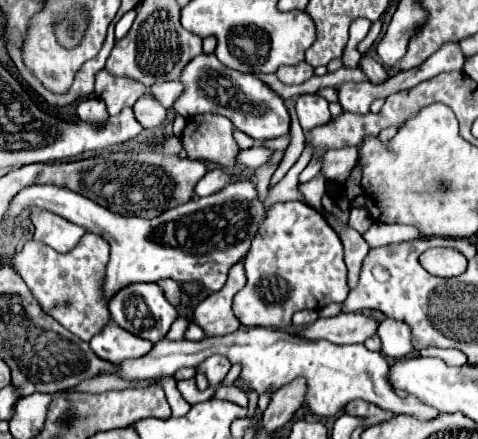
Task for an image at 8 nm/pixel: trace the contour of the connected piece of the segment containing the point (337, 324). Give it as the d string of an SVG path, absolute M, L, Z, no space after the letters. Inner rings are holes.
M339 313L329 319L317 319L299 335L307 339L325 339L331 343L363 343L377 335L379 321L361 313Z

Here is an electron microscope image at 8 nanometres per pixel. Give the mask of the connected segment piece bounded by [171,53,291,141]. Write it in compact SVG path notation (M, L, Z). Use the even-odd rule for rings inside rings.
M201 53L183 69L179 81L183 83L183 95L173 103L173 111L183 117L193 117L197 113L219 113L231 119L231 123L253 137L255 141L267 141L289 133L291 117L285 107L285 101L275 95L261 79L255 79L251 73L239 73L235 69L223 67L213 53Z

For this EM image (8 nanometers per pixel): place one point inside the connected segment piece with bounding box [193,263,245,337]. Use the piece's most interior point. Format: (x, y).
(214, 315)

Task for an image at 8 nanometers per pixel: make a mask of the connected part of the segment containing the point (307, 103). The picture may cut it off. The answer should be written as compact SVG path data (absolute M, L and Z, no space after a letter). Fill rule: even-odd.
M301 95L295 99L295 109L303 131L311 131L311 127L327 125L331 121L329 103L321 95Z

